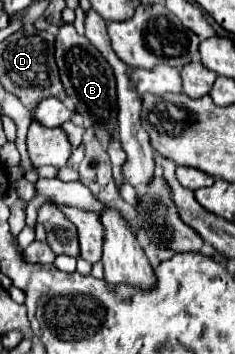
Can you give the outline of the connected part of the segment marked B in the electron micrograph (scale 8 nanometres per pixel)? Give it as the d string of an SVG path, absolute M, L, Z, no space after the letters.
M62 24L56 36L56 64L60 70L60 80L68 98L72 98L76 112L82 114L84 124L94 124L96 138L100 142L110 140L116 132L118 122L118 104L116 104L116 78L108 62L92 48L92 42L86 36L80 36L72 24Z

